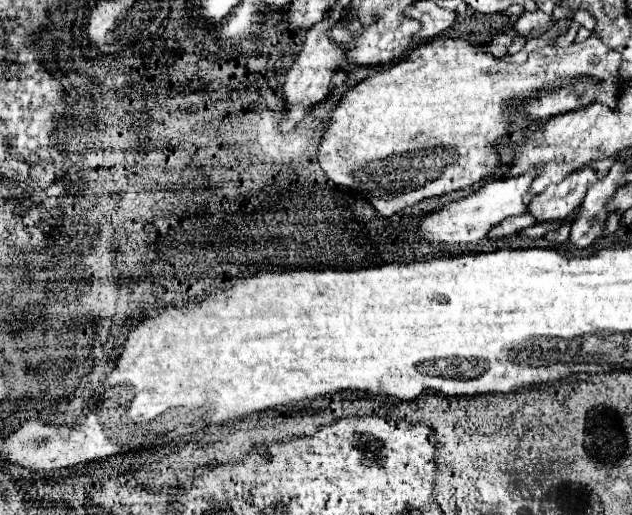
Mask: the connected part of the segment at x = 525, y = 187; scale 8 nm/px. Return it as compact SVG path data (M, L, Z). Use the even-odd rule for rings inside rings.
M526 171L518 177L506 177L496 179L484 187L480 187L476 193L454 201L442 209L438 209L432 215L426 215L420 223L420 233L424 239L430 241L454 241L454 243L476 243L488 235L492 227L502 223L506 217L524 215L528 213L528 205L524 205L522 197L530 191L534 175L538 171Z

